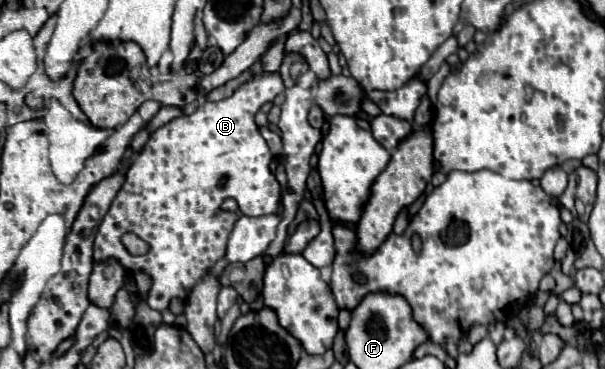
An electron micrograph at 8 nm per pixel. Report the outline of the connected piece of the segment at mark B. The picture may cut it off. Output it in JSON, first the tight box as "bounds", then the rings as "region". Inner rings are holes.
{"bounds":[94,72,284,310],"region":[[[278,72],[274,74],[258,74],[246,84],[242,84],[230,98],[224,98],[220,102],[204,102],[198,106],[198,110],[190,116],[180,116],[164,124],[154,132],[154,140],[150,134],[150,140],[142,148],[142,152],[136,156],[134,164],[126,172],[126,182],[118,196],[114,198],[106,218],[100,222],[96,240],[94,240],[94,262],[104,262],[108,258],[118,260],[126,272],[136,274],[144,272],[152,278],[152,288],[148,292],[148,306],[154,310],[166,310],[168,302],[172,298],[186,300],[192,292],[192,288],[210,272],[210,268],[224,258],[228,236],[238,220],[238,214],[220,210],[222,200],[234,198],[240,206],[240,214],[244,216],[264,216],[274,214],[278,210],[282,188],[274,174],[270,172],[272,152],[262,138],[254,116],[256,112],[266,104],[272,102],[278,92],[284,90],[282,78]],[[134,232],[144,242],[150,244],[148,254],[144,256],[132,256],[132,254],[112,254],[122,252],[122,234]]]}

